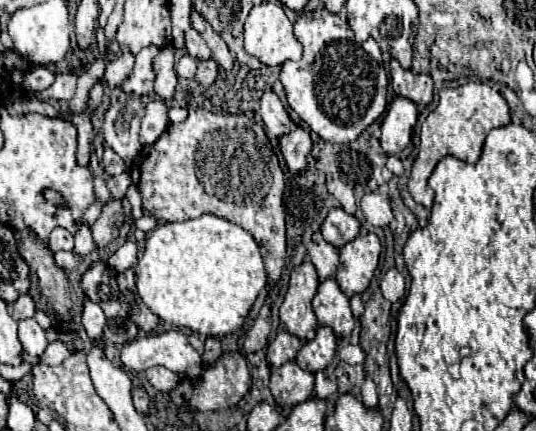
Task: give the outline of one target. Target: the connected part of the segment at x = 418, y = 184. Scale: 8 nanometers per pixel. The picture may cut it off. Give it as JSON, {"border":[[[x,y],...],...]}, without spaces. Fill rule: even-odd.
{"border":[[[468,82],[468,84],[462,84],[454,90],[442,90],[436,110],[430,112],[422,124],[420,154],[414,160],[412,174],[408,180],[408,190],[410,190],[412,198],[422,206],[432,208],[434,192],[428,186],[428,178],[430,178],[432,170],[436,168],[436,164],[448,154],[454,154],[454,158],[474,164],[480,158],[486,134],[492,128],[506,126],[506,124],[510,124],[508,102],[504,100],[504,96],[500,92],[492,90],[488,84]]]}

